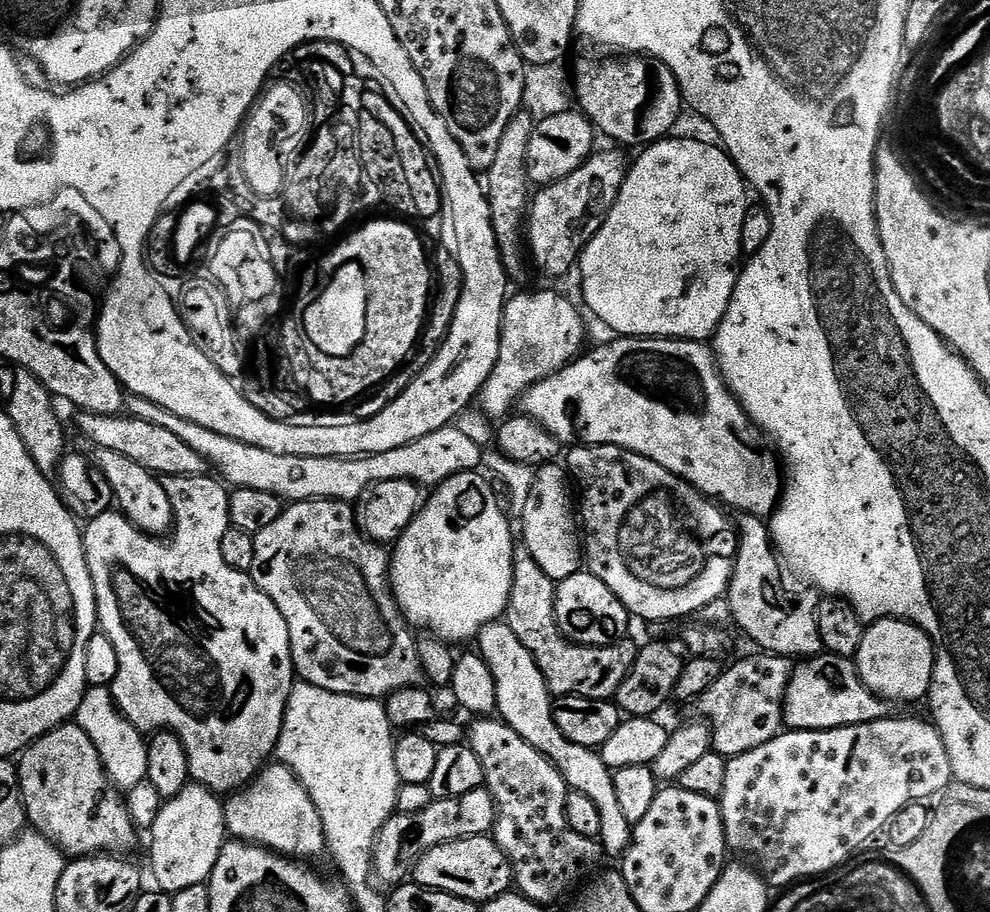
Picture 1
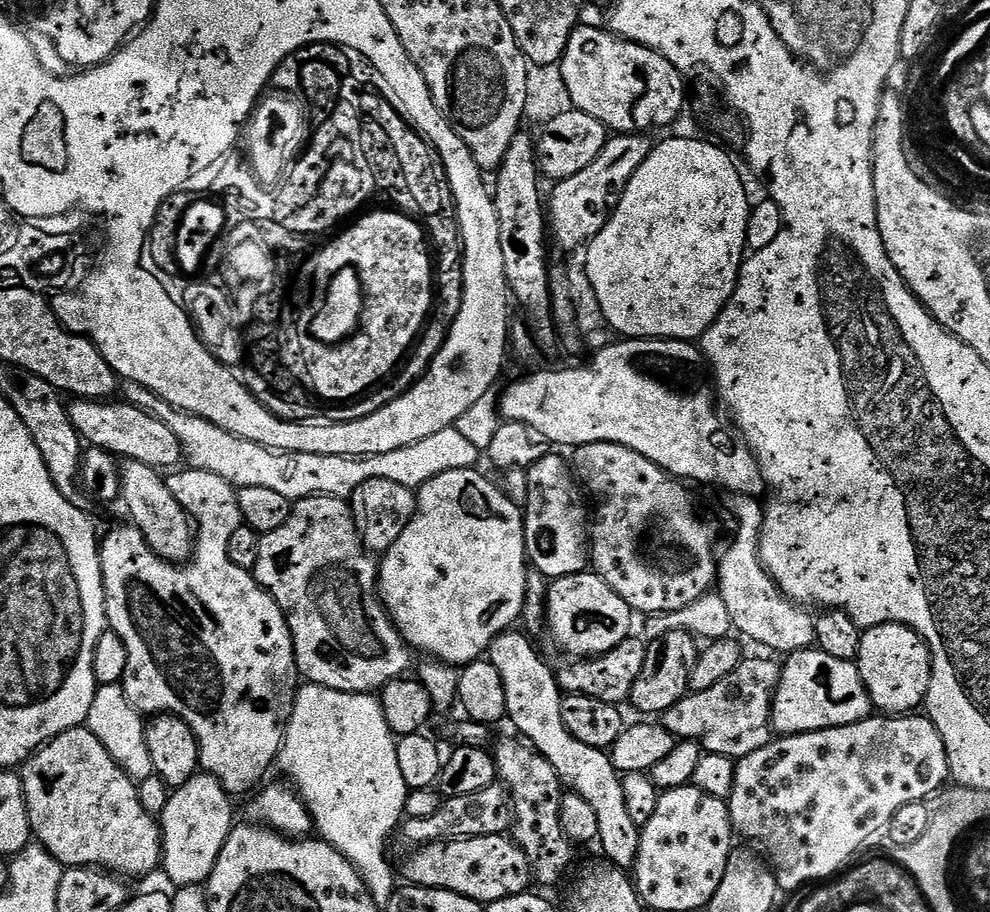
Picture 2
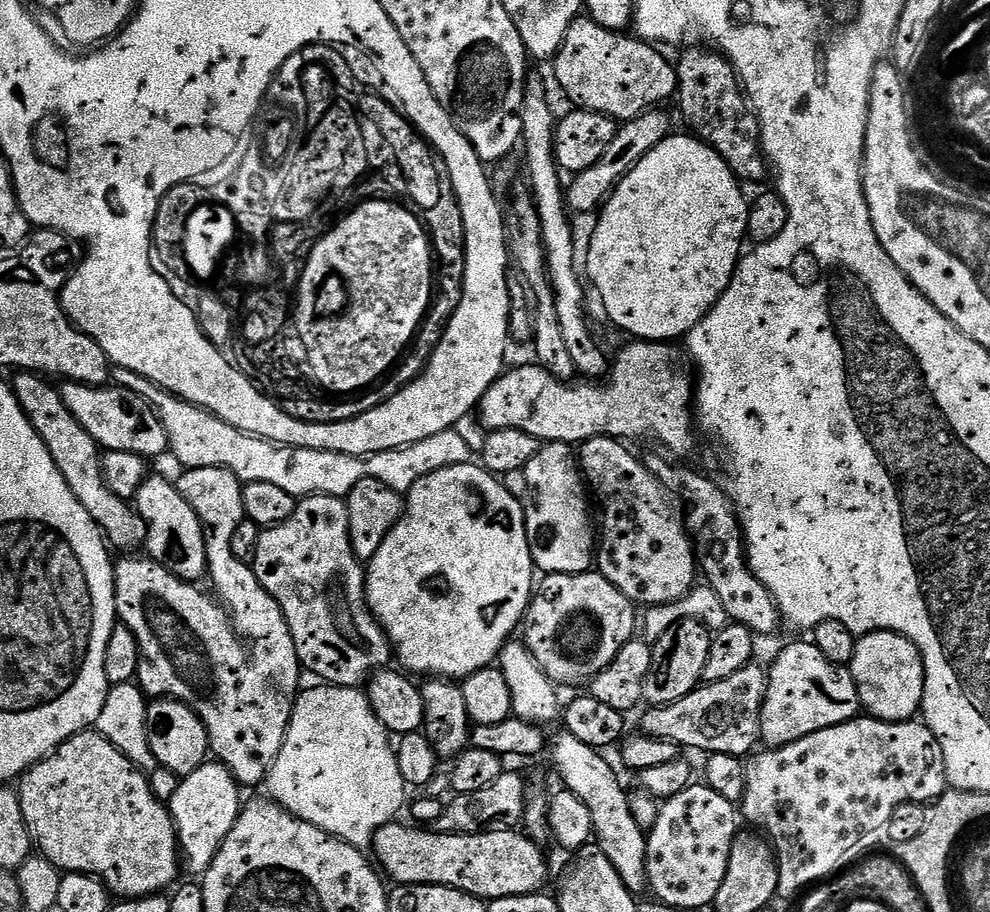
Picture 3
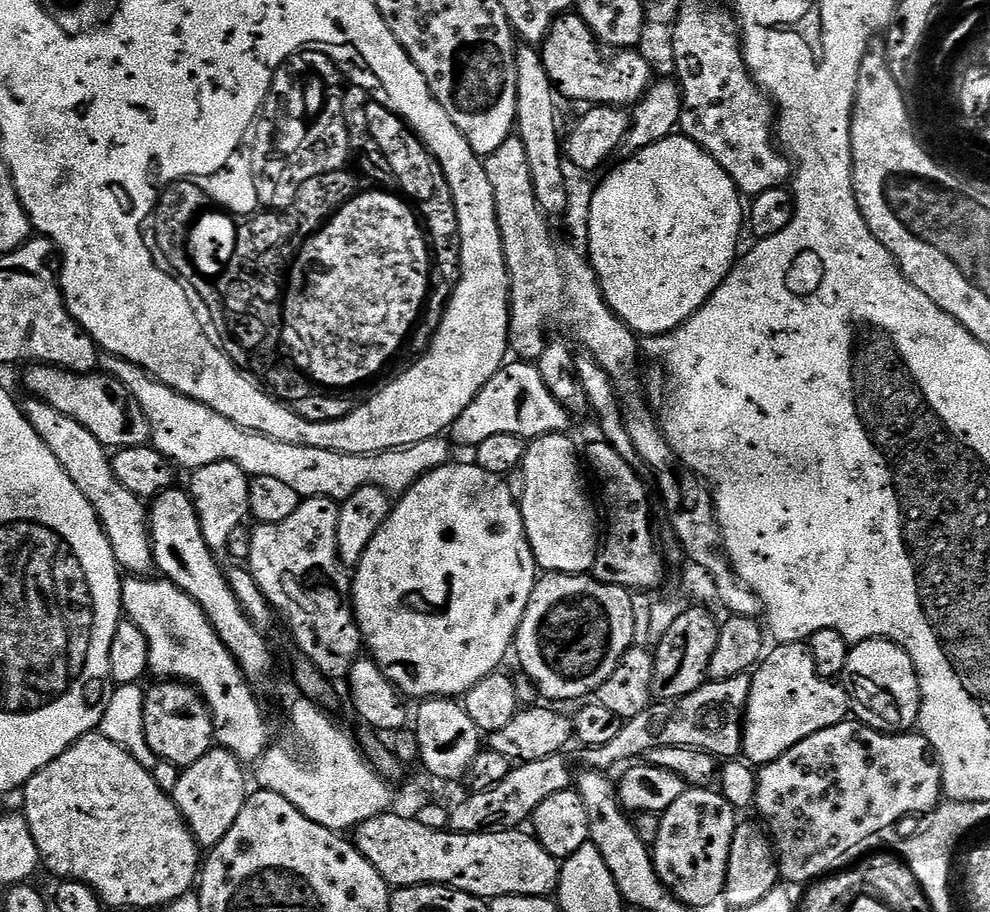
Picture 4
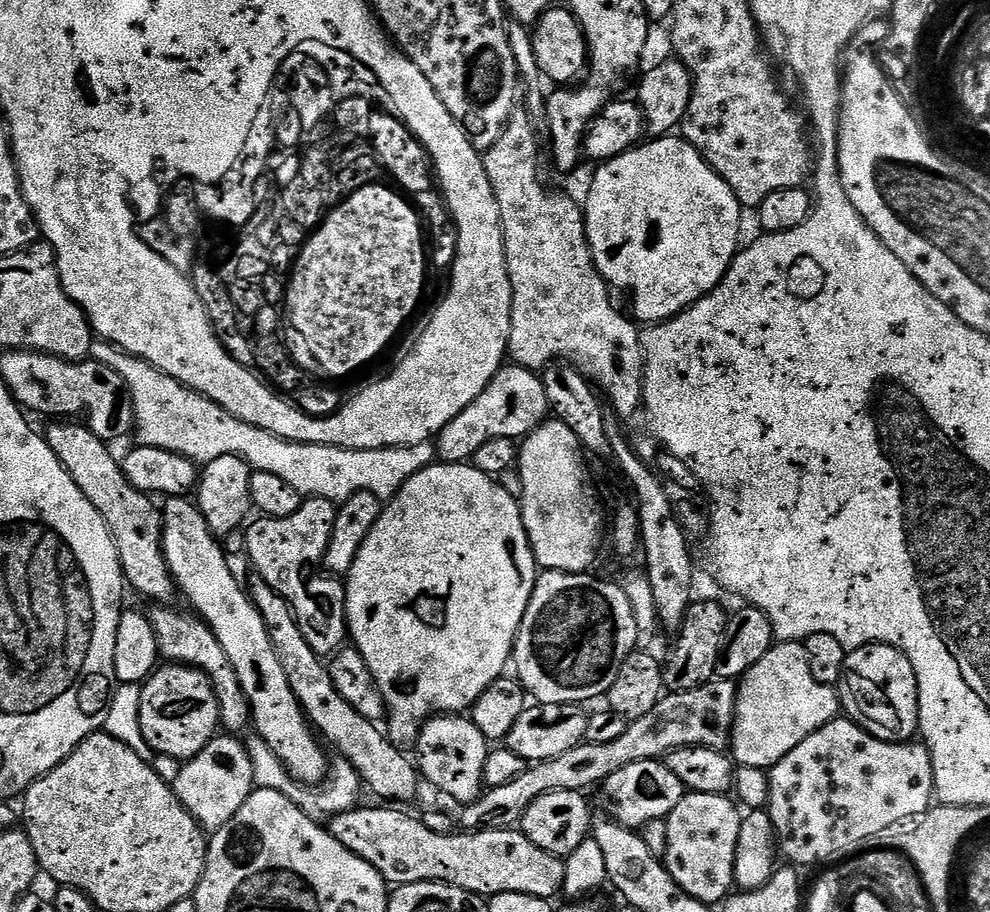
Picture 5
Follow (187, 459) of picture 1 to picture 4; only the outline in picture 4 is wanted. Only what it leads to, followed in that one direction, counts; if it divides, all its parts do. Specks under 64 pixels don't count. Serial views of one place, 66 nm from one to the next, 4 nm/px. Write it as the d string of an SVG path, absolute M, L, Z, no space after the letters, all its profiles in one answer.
M32 364L24 372L24 384L28 387L29 397L45 400L54 410L62 410L66 418L74 418L98 442L109 450L122 448L142 448L152 439L152 431L148 425L142 406L122 386L117 376L103 370L91 372L71 372L65 368L55 368L52 364Z

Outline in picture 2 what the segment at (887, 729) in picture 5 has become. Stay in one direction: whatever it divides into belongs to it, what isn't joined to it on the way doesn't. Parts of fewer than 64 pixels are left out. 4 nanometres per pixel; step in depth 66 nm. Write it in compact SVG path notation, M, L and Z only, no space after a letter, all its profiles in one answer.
M879 624L863 629L854 663L873 709L884 714L912 714L925 703L932 677L932 656L924 639L905 624Z

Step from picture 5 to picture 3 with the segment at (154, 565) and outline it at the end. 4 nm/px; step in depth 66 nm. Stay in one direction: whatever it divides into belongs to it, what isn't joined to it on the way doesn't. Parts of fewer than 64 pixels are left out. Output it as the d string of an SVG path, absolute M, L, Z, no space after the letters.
M27 370L17 371L15 375L10 380L12 392L18 398L30 426L34 426L38 438L46 442L46 450L50 450L50 458L54 458L62 478L66 478L66 486L74 490L74 498L78 498L78 502L86 506L86 514L90 514L90 518L94 518L94 522L99 524L107 543L113 549L139 549L136 547L144 544L144 523L129 501L118 498L118 494L114 494L106 486L102 456L96 440L90 438L90 434L86 434L86 430L82 430L77 420L64 409L59 391L55 387L51 388L48 385L51 383L43 375Z

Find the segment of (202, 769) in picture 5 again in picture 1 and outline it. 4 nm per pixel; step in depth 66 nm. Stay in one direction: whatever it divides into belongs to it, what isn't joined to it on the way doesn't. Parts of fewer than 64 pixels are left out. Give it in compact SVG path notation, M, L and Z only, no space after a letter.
M189 782L177 796L165 799L158 814L158 822L150 829L152 836L152 876L159 891L175 894L186 890L186 886L198 886L212 875L218 862L218 854L224 849L228 827L224 824L224 805L221 797L201 784Z

